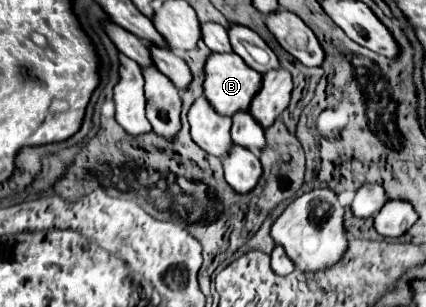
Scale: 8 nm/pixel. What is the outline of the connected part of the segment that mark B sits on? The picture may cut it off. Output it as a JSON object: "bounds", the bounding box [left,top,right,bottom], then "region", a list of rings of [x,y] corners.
{"bounds":[204,54,262,116],"region":[[[210,54],[204,64],[204,96],[214,106],[216,112],[232,116],[240,110],[248,110],[254,94],[260,90],[262,77],[252,70],[238,54]]]}

